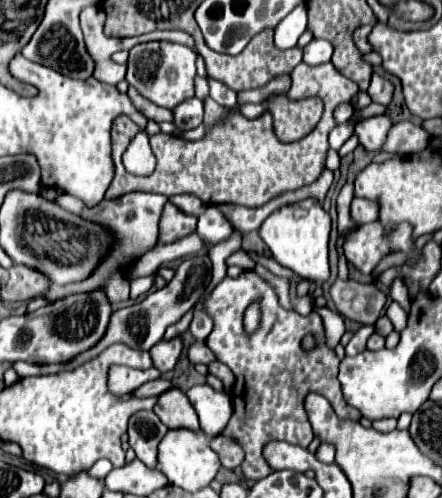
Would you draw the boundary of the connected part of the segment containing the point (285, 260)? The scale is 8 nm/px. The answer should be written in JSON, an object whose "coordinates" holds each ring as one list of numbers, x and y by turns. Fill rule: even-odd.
{"coordinates":[[307,199,303,203,295,203,283,207,281,211,271,213,265,223,261,225,261,239,271,249,273,259,283,267,289,267,293,273,307,281,325,283,331,275,329,271,329,231,331,231,331,217,323,211,321,203,315,199]]}

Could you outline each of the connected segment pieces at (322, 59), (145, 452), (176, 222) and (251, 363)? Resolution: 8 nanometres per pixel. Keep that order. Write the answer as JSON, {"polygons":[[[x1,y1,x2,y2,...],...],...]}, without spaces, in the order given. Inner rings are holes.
{"polygons":[[[313,39,305,49,303,49,303,61,307,65,319,65,331,61,333,47,327,43,327,39]],[[137,411,129,419,129,445,137,457,151,469,157,467,157,445,167,435,165,427,153,411]],[[167,203,159,221,159,243,173,243,191,231,195,231,197,219,179,211,173,203]],[[243,271,237,279,225,277,223,283,219,283,217,289,211,293,205,309,215,323,205,343,219,357,219,361,235,373,235,411,223,435,233,437,243,447,245,461,241,467,245,477,257,481,271,473,271,467,261,455,263,445,271,439,285,439,301,447,307,447,311,443,313,431,303,407,303,399,307,393,317,391,321,395,327,395,341,419,361,419,359,411,355,411,355,407,351,407,349,411,349,403,343,399,341,383,337,379,339,359,331,349,325,347,323,323,315,311,309,317,301,317,295,311,285,311,279,305,275,289,255,271],[255,299,261,299,261,327,255,335,247,337,243,335,243,311],[307,333,315,333,319,339,317,349,309,353,301,349,301,339]]]}

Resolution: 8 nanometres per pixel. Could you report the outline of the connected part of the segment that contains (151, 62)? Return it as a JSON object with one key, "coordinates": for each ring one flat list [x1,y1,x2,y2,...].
{"coordinates":[[173,41,141,43,129,51,127,83,135,87,145,99,173,111,179,103,195,97,195,61,197,53,187,45]]}

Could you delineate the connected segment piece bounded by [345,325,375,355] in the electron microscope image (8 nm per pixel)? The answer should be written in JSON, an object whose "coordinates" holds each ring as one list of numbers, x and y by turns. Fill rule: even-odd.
{"coordinates":[[363,325,363,327,359,327,359,329,353,333,351,341,347,343,345,353,347,353,347,355,357,355,357,353,365,351,367,339,369,339,373,333,375,333,375,327,371,327,371,325]]}

